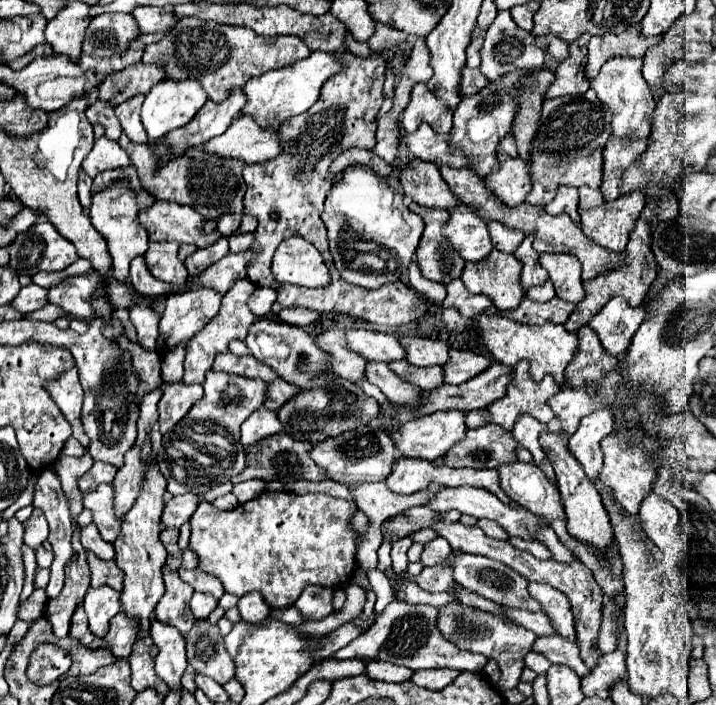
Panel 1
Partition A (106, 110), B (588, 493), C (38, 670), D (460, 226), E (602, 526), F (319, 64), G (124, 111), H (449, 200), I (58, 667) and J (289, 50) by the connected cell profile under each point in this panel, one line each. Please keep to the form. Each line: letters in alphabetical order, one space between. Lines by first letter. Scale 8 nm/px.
A
B E
C I
D
F
G
H
J

